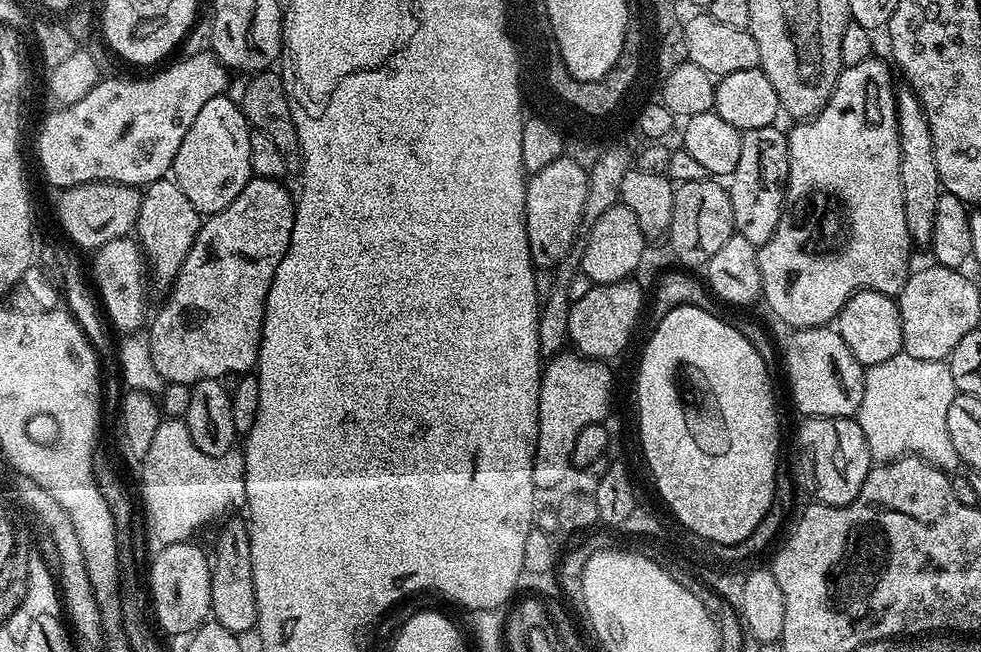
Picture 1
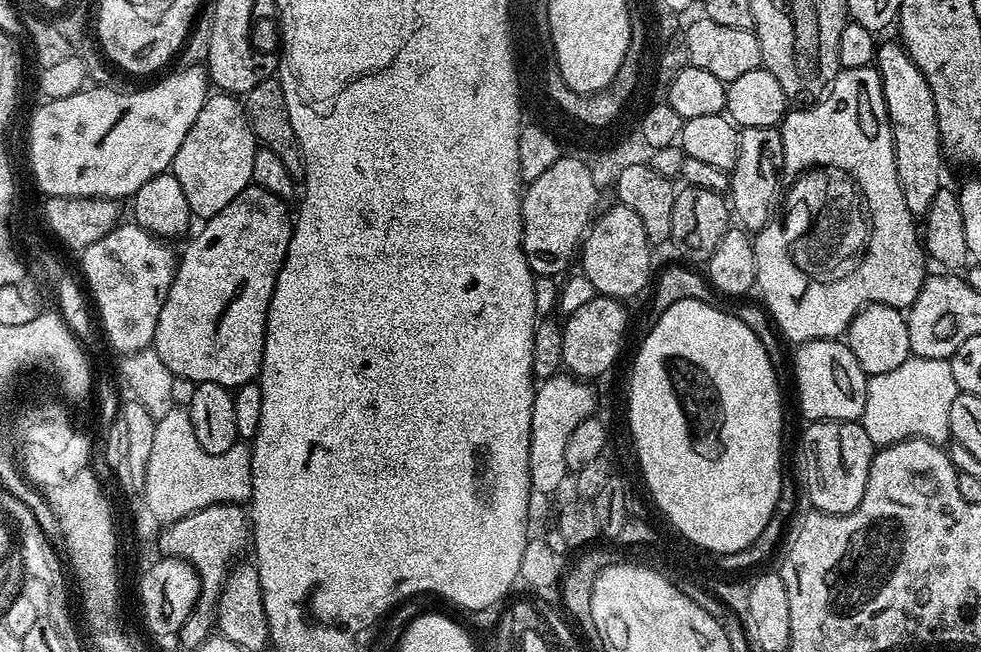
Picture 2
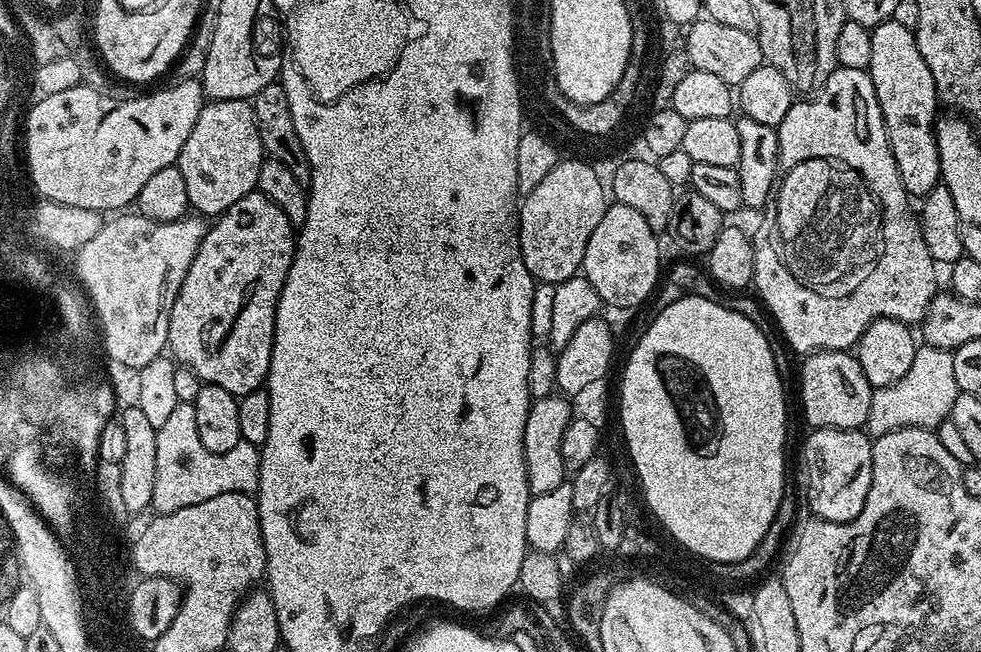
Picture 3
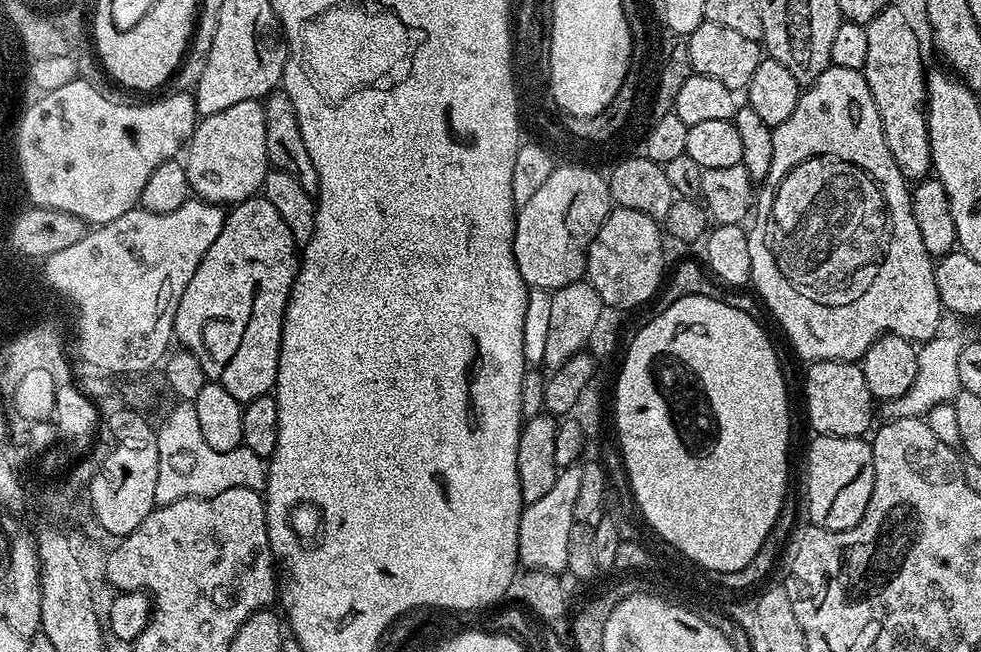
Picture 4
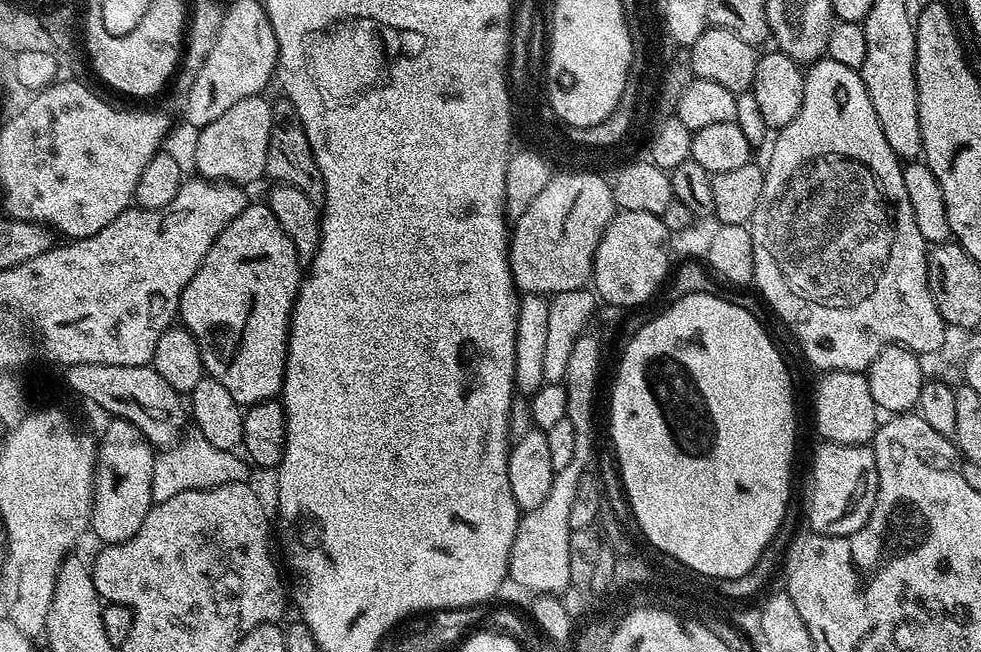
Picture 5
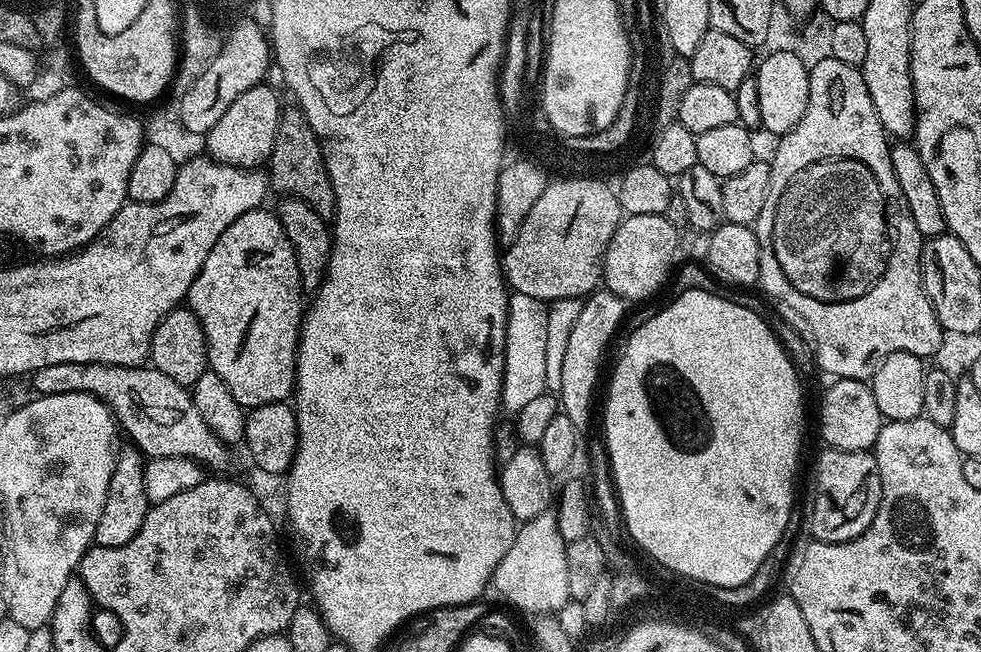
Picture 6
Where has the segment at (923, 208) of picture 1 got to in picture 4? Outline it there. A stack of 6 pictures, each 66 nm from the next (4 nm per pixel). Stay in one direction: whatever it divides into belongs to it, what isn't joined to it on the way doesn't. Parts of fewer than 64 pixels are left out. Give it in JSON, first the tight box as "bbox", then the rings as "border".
{"bbox":[862,6,932,182],"border":[[[895,6],[883,8],[866,25],[866,38],[870,41],[870,51],[866,54],[862,71],[870,86],[874,106],[878,106],[878,118],[882,122],[886,146],[890,146],[890,154],[894,154],[894,162],[898,162],[898,170],[902,170],[904,177],[910,182],[919,182],[932,172],[932,151],[928,133],[928,81],[924,60],[920,57],[920,40],[916,37],[907,14]]]}

